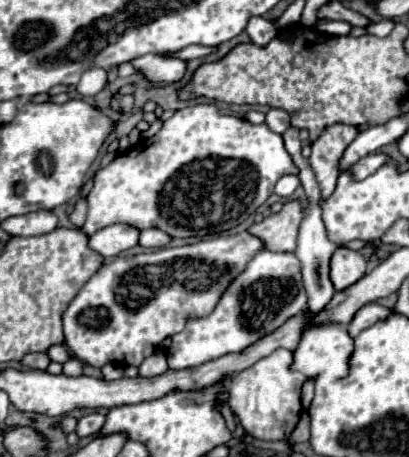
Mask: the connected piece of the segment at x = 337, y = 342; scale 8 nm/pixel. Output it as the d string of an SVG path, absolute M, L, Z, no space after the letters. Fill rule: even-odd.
M335 322L311 326L301 332L301 340L293 352L291 370L303 372L307 376L307 380L315 380L321 372L331 372L333 376L343 378L349 372L347 360L351 358L351 352L353 352L353 338L349 336L345 326L335 324Z

